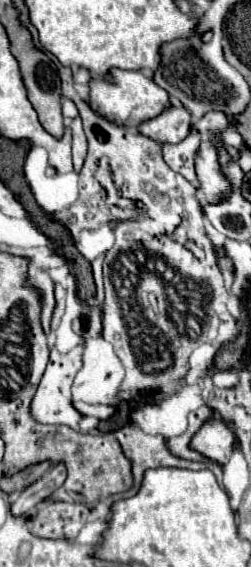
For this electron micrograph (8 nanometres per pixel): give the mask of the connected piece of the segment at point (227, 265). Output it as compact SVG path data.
M215 248L215 254L217 254L217 266L221 268L223 274L233 274L235 266L233 266L233 260L225 254L223 248Z

